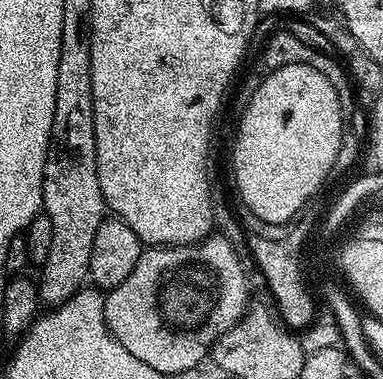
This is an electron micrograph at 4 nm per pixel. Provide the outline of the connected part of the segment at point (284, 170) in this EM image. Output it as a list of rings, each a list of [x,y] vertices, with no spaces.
[[[286,64],[286,68],[278,68],[277,70],[268,70],[263,75],[258,90],[251,96],[247,105],[243,107],[244,115],[240,118],[240,127],[236,130],[236,147],[232,150],[232,174],[236,177],[236,186],[240,190],[244,190],[243,205],[253,207],[258,211],[259,218],[262,221],[265,218],[284,218],[287,217],[291,210],[296,210],[299,202],[304,201],[304,197],[311,193],[313,188],[320,183],[320,178],[326,177],[328,170],[328,162],[334,160],[336,152],[336,126],[342,124],[342,115],[336,114],[336,93],[330,83],[326,81],[326,76],[321,74],[312,74],[312,69],[306,64]]]

